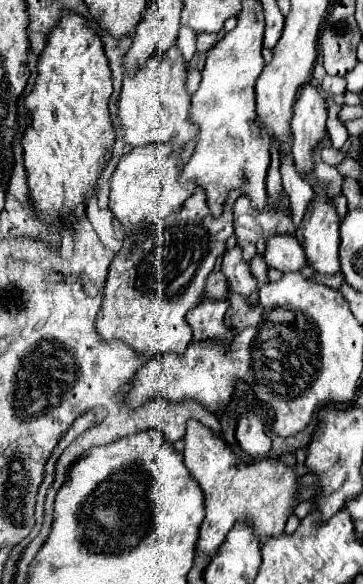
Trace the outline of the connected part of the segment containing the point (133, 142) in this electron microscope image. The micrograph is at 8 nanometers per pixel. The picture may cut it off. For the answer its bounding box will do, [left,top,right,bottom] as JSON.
[118,46,196,152]

